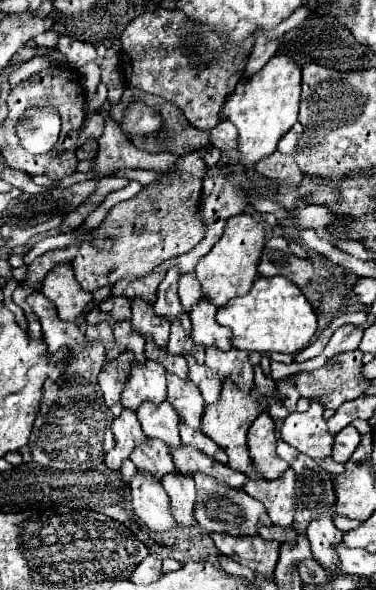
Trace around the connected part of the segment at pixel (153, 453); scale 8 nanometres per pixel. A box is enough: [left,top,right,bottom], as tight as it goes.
[130,440,178,482]

